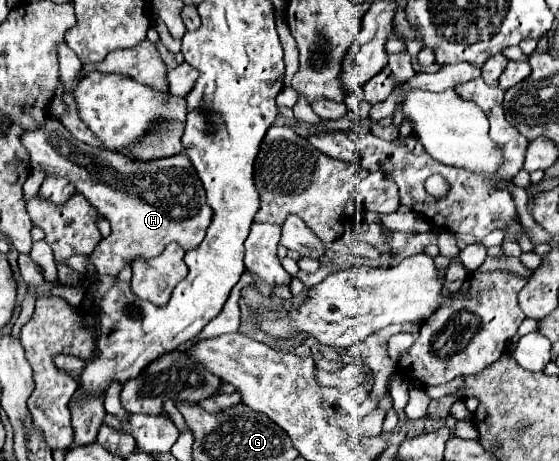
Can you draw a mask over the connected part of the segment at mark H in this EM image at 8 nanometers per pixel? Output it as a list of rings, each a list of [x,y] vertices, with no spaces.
[[[49,118],[39,132],[27,132],[23,144],[31,152],[35,170],[67,178],[111,222],[111,234],[91,254],[99,274],[117,276],[125,264],[159,256],[169,242],[177,242],[183,250],[193,250],[205,238],[213,208],[205,202],[203,184],[185,154],[147,162],[133,160],[121,152],[95,148],[73,138],[57,118]]]

